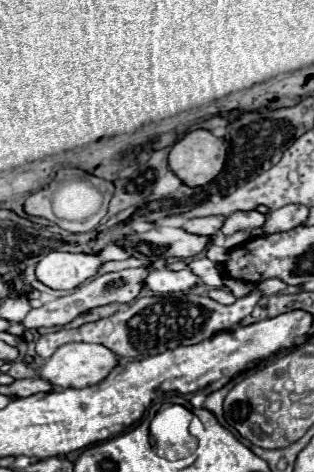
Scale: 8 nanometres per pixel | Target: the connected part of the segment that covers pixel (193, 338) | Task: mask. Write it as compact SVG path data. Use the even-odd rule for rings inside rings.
M256 288L248 296L238 298L230 306L218 304L208 296L196 296L196 294L144 296L144 298L136 298L128 308L124 308L108 318L100 318L96 322L82 324L80 328L74 328L74 330L62 328L58 332L40 336L40 340L36 342L36 352L46 360L54 354L54 350L58 346L62 346L66 342L94 342L94 344L106 346L120 358L134 358L134 360L148 358L152 354L166 352L176 346L198 344L206 338L212 338L218 332L226 332L226 330L238 326L238 322L254 310L260 296L262 296L260 290Z

